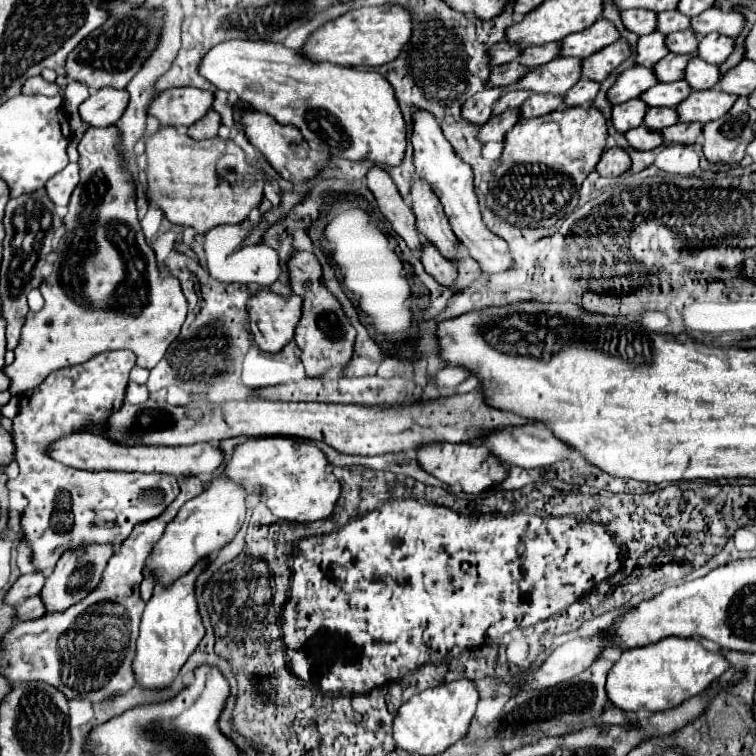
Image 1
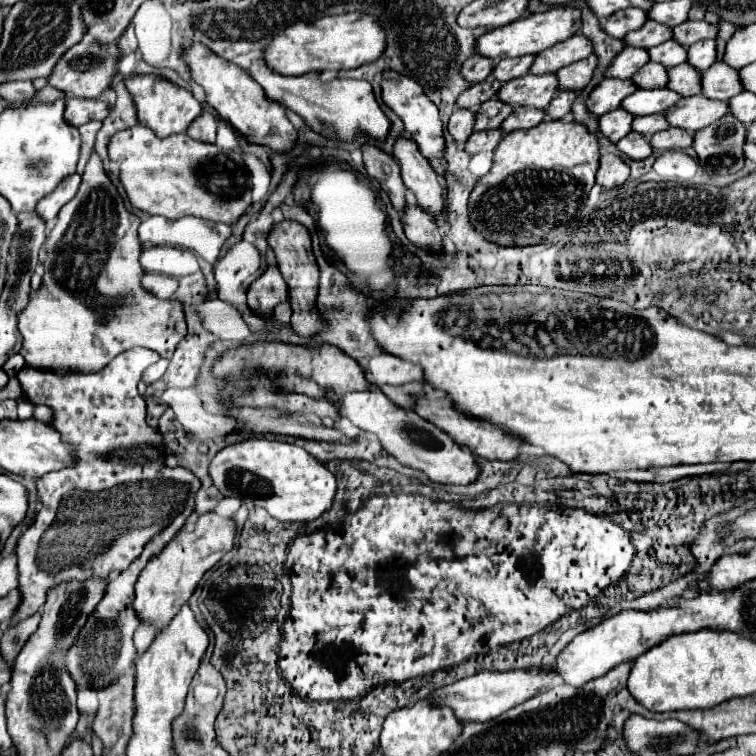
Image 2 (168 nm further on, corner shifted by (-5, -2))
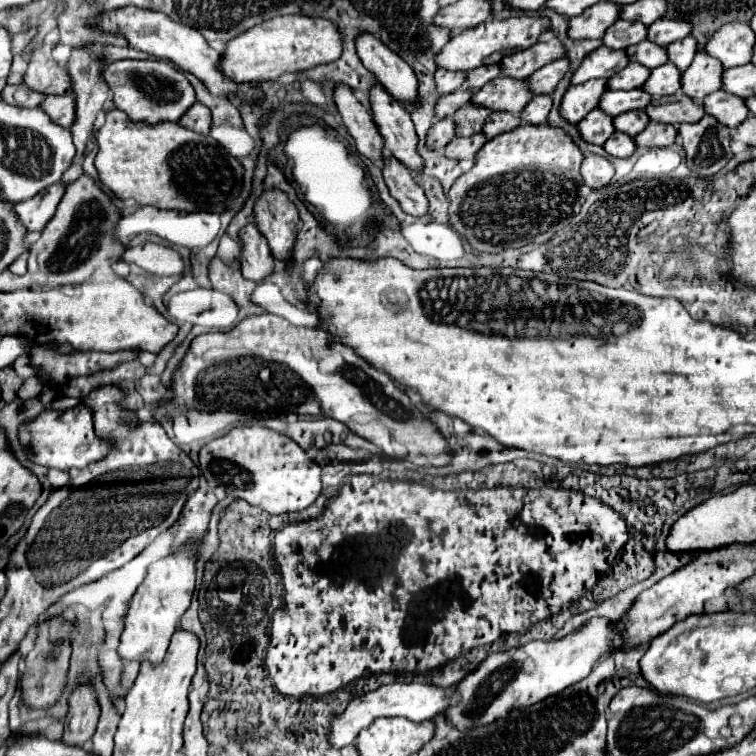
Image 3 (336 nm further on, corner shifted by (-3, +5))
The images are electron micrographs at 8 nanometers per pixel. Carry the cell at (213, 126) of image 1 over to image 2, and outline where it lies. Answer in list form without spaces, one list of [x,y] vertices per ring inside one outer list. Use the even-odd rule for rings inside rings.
[[[210,112],[200,114],[186,132],[190,138],[200,142],[214,142],[216,140],[216,118]]]

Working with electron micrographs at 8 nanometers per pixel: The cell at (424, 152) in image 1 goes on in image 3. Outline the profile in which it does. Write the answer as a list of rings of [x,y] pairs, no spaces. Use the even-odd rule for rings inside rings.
[[[362,33],[356,39],[356,51],[364,67],[394,99],[402,103],[416,99],[416,75],[400,55],[392,53],[392,49],[388,49],[380,39],[372,37],[372,33]]]

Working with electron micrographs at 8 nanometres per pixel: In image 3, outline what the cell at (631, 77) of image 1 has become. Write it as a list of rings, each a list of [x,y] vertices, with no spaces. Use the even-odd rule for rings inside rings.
[[[594,79],[586,81],[582,85],[572,85],[562,97],[560,103],[560,115],[568,123],[578,123],[582,121],[584,115],[588,115],[596,105],[600,95],[606,91],[606,79]]]

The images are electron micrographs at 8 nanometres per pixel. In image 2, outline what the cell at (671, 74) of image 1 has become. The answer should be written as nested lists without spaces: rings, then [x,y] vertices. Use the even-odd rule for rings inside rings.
[[[648,62],[632,76],[632,80],[634,84],[638,84],[638,88],[664,88],[668,80],[668,68],[662,68],[662,64]]]

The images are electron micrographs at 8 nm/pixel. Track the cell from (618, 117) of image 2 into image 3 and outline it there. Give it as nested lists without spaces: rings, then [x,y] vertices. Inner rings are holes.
[[[592,109],[576,127],[580,137],[586,143],[594,143],[594,145],[602,145],[614,133],[612,117],[600,109]]]

